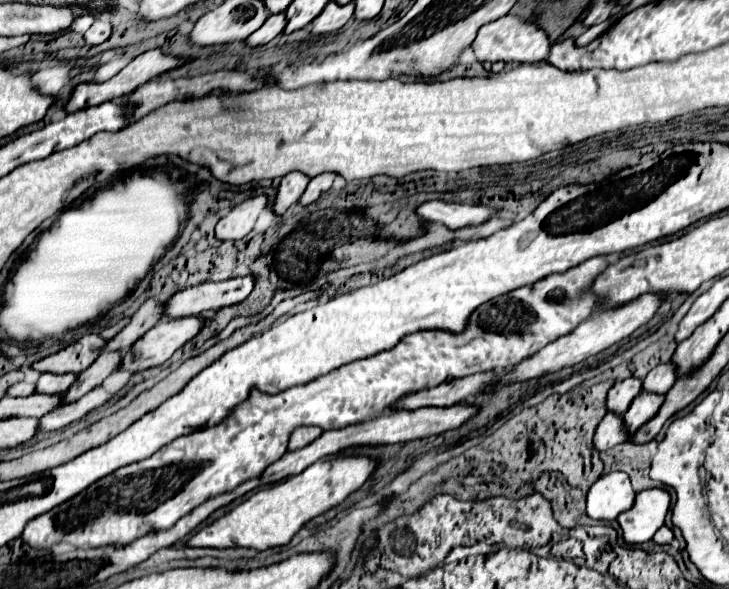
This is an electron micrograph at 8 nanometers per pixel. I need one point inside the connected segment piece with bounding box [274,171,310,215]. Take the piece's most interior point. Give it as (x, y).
(292, 186)

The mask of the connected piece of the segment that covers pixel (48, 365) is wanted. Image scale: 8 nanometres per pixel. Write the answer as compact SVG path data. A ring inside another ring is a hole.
M84 335L82 339L78 339L76 343L64 347L62 351L48 355L40 361L36 361L32 365L32 369L44 373L80 373L86 367L90 367L98 355L100 355L100 347L106 341L100 335Z

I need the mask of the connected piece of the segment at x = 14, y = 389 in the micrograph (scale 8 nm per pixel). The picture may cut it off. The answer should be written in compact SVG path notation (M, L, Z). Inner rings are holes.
M20 381L20 383L12 385L12 387L8 387L8 391L6 391L6 393L8 393L8 395L12 395L12 397L28 397L28 395L32 395L32 393L34 393L34 385Z

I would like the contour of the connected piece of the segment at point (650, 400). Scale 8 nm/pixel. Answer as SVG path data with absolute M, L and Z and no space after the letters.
M640 393L640 397L636 397L636 401L632 401L628 413L624 413L624 427L628 429L628 435L634 435L636 429L640 429L644 423L648 423L648 419L652 419L658 413L662 403L664 403L662 395Z

